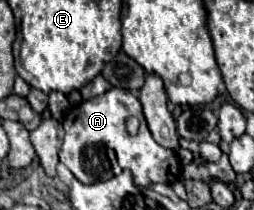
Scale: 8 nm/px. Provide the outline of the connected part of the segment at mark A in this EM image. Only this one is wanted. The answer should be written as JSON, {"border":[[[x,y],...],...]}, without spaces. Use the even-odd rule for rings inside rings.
{"border":[[[112,87],[106,93],[92,97],[80,107],[74,107],[66,117],[64,117],[64,143],[60,149],[60,161],[74,173],[74,177],[84,183],[98,183],[112,179],[118,173],[118,165],[122,169],[130,169],[134,175],[134,183],[140,187],[148,187],[152,183],[174,183],[178,181],[180,175],[180,161],[174,151],[160,147],[144,121],[142,115],[142,105],[138,97],[134,97],[126,89]],[[128,117],[138,117],[140,121],[140,131],[136,137],[130,137],[126,133],[126,119]]]}

